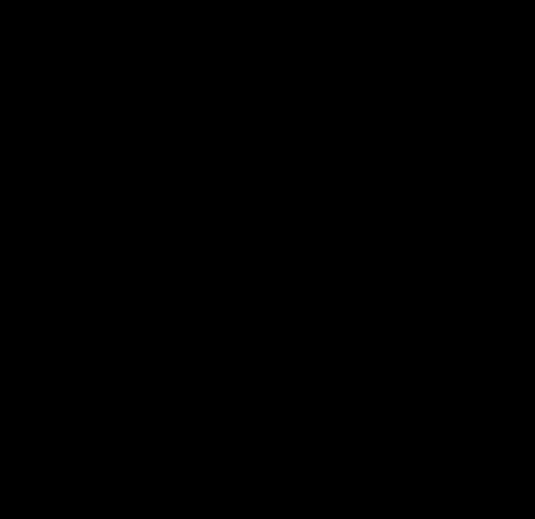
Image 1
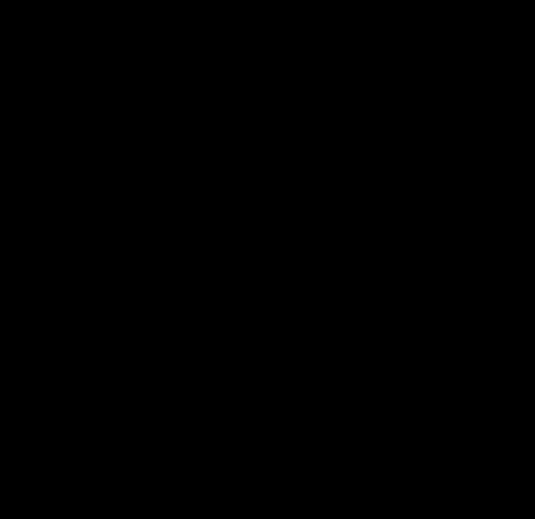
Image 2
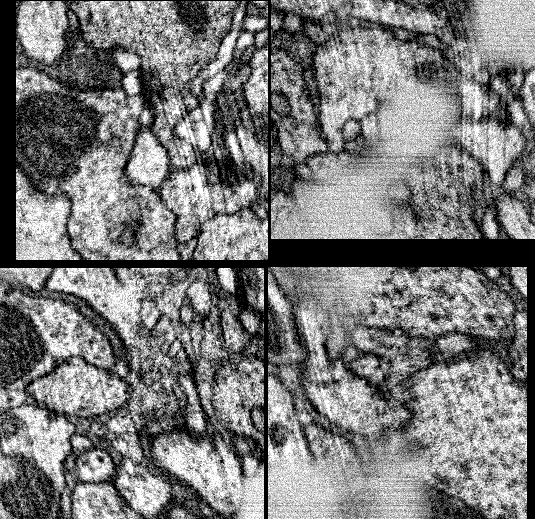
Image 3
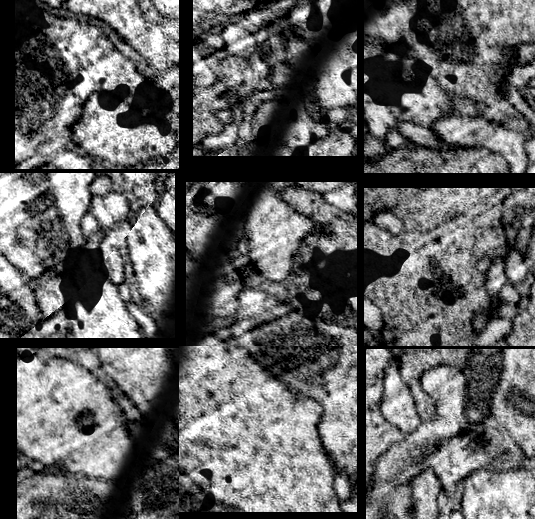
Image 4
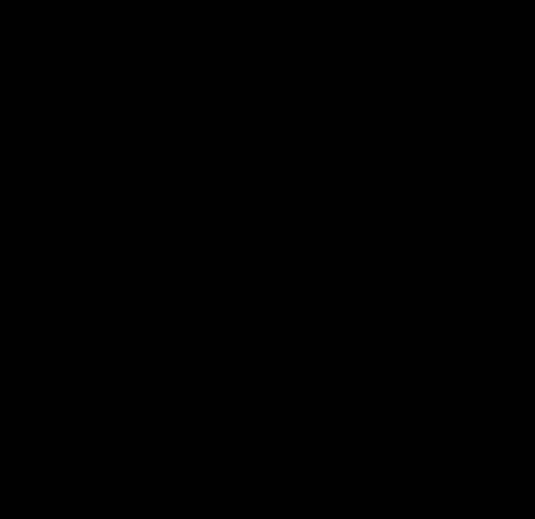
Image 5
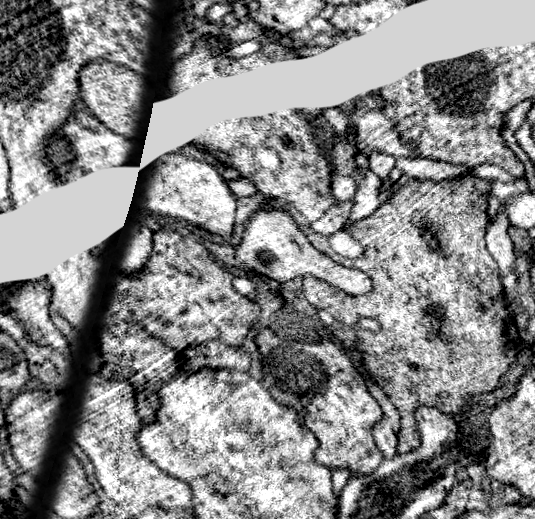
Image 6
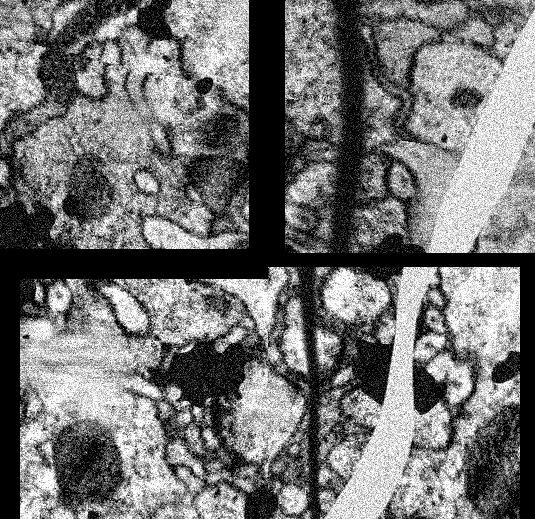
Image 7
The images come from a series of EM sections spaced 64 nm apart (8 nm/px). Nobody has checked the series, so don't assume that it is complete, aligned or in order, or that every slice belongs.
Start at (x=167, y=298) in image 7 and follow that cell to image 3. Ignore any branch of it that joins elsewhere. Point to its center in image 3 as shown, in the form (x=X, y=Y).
(x=181, y=25)

